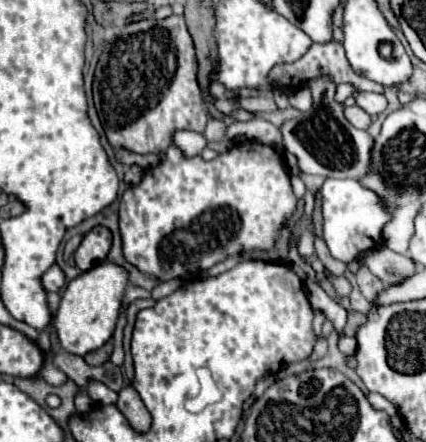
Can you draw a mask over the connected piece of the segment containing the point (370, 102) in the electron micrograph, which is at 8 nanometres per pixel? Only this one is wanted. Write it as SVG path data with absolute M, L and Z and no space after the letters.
M360 92L356 94L356 104L368 112L370 116L378 116L386 110L386 98L382 94L370 94L370 92Z

